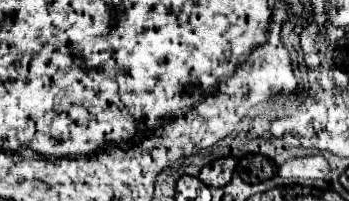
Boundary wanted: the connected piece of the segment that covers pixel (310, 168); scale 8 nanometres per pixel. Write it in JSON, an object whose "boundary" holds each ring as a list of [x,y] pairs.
{"boundary":[[[306,156],[306,158],[294,158],[280,166],[278,174],[282,178],[308,178],[318,180],[328,176],[328,162],[322,156]]]}

